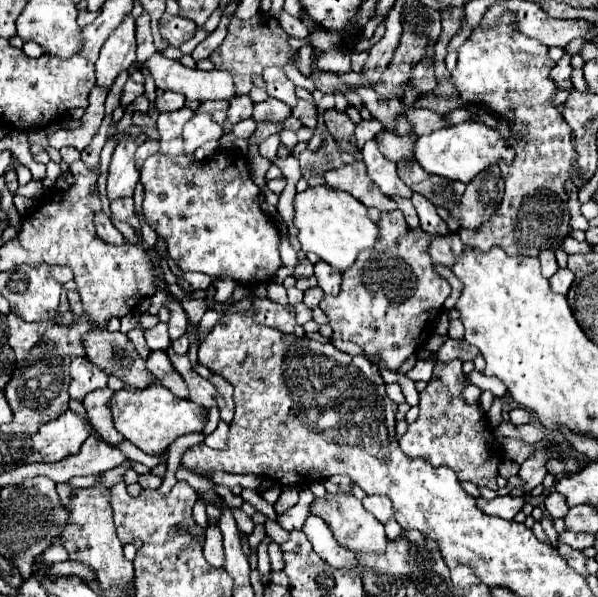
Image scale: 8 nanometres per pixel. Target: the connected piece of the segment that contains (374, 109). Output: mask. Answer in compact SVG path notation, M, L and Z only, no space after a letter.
M368 90L364 92L364 104L366 104L368 110L372 112L372 116L376 116L376 118L384 124L386 130L394 130L396 116L398 116L400 110L404 108L404 104L398 102L398 100L390 100L388 104L386 104L386 102L380 104L380 102L374 98L374 94L368 92Z

